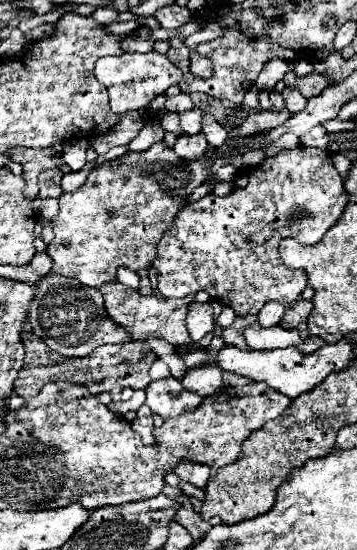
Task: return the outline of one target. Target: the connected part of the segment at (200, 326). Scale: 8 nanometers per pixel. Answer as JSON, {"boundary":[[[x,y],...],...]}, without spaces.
{"boundary":[[[192,302],[188,306],[186,328],[188,328],[188,334],[190,334],[190,338],[194,342],[198,342],[202,336],[206,336],[208,332],[214,330],[214,318],[212,318],[212,306],[210,306],[210,302],[206,302],[206,304]]]}

